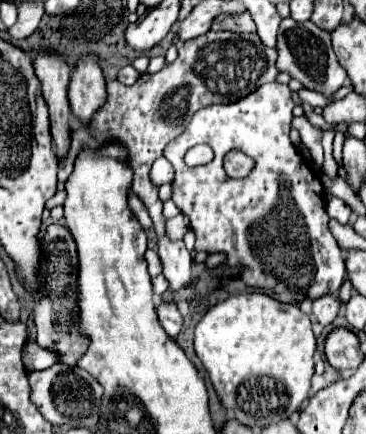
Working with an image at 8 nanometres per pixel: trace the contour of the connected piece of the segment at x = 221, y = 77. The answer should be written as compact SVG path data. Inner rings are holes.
M209 31L195 39L185 41L179 47L177 59L153 73L141 75L135 85L125 87L119 81L107 81L107 103L97 111L93 123L89 127L73 127L71 133L71 151L65 157L65 163L59 163L59 181L67 181L73 173L73 163L81 147L101 147L109 141L117 141L129 149L129 167L133 169L133 191L143 199L155 231L159 257L163 263L163 275L169 281L171 291L181 291L191 285L191 253L185 249L183 241L171 241L165 237L165 217L161 213L163 203L157 197L157 187L149 181L149 169L157 157L163 155L165 145L175 139L189 117L193 117L199 107L207 107L209 103L231 103L237 101L249 91L255 91L263 83L275 81L277 51L265 47L259 35L233 35L231 31Z

